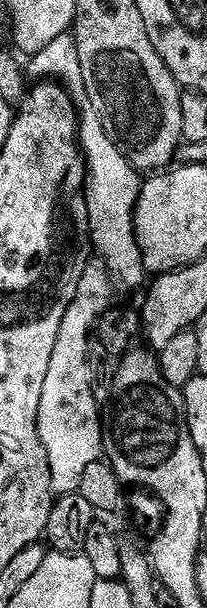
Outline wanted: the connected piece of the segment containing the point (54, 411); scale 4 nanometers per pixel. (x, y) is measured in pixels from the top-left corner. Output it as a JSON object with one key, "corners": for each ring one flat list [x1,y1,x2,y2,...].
{"corners":[[71,33,61,35,45,47,45,51,34,53,26,62,25,73,28,78,50,79,67,90,79,115,79,144,83,150,85,164,87,167,87,183,85,192,87,194,87,224,89,226,89,241,97,252,103,256,107,269,103,265,88,264,87,272,84,273,77,295,73,303,65,311,65,319,61,319,61,331,57,331,57,343,53,347,53,359,49,359,49,375,45,375,45,387,41,391,41,407,39,408,39,438,45,451,49,467,51,468,51,487,56,494,78,494,81,475,85,475,85,467,89,463,97,463,105,453,103,447,103,423,101,420,100,404,95,402,93,392,90,391,89,381,86,379,86,345,93,336,93,330,100,317,112,308,111,301,111,273,119,285,135,285,139,277,131,265,138,266,141,258,138,244,115,245,115,225,135,224,135,204,139,202,139,191,141,188,140,174,127,162,127,155,117,144,116,138,109,132,109,125,101,116,101,110,91,97,87,89,85,75,81,71,81,55,77,51,77,43]]}

